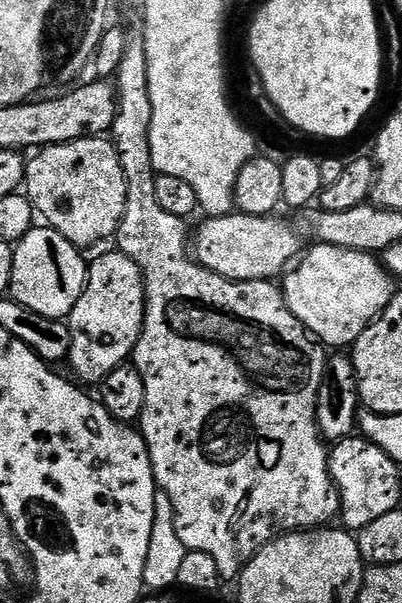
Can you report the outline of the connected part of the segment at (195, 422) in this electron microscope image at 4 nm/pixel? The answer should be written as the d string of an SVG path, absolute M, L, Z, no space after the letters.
M130 42L117 70L115 86L119 92L119 102L111 139L117 148L117 154L121 156L121 164L129 182L127 209L121 228L117 230L115 243L124 255L129 255L136 263L140 263L141 270L145 272L145 324L137 347L131 356L132 366L136 367L137 372L143 377L145 386L145 404L139 420L139 430L149 450L158 488L171 497L171 505L175 513L175 533L179 533L179 541L183 541L186 551L208 553L211 557L215 557L215 565L219 565L222 580L236 580L243 568L253 560L255 553L259 553L259 549L266 547L272 539L278 539L280 535L288 535L290 531L321 529L332 524L329 523L332 519L338 518L341 509L341 493L337 490L333 473L329 469L326 440L321 438L321 431L317 427L317 398L321 392L321 384L325 382L327 351L297 320L295 313L287 305L282 288L276 282L260 279L250 283L236 283L234 279L225 279L221 275L216 275L214 271L198 263L196 258L190 257L191 227L190 231L188 227L190 224L184 219L175 217L175 213L167 213L167 209L163 209L163 205L159 205L159 201L156 200L155 172L149 144L151 93L147 81L144 42Z

